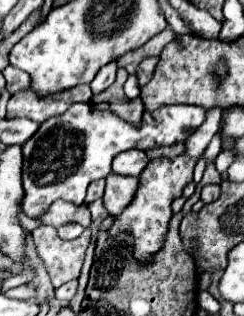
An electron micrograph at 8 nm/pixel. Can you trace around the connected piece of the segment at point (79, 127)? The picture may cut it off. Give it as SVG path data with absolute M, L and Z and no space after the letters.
M74 104L70 106L68 112L62 116L54 116L40 124L38 132L22 146L24 152L24 168L22 168L22 178L24 178L24 200L22 200L22 210L30 218L38 218L48 210L48 204L54 200L70 200L74 204L82 204L86 196L86 188L90 182L106 178L110 174L112 158L124 150L138 148L138 150L148 150L148 148L158 148L158 146L170 146L176 142L186 142L192 132L204 122L204 110L200 106L162 106L158 110L144 112L142 124L136 128L122 118L118 118L112 112L98 112L90 104Z

